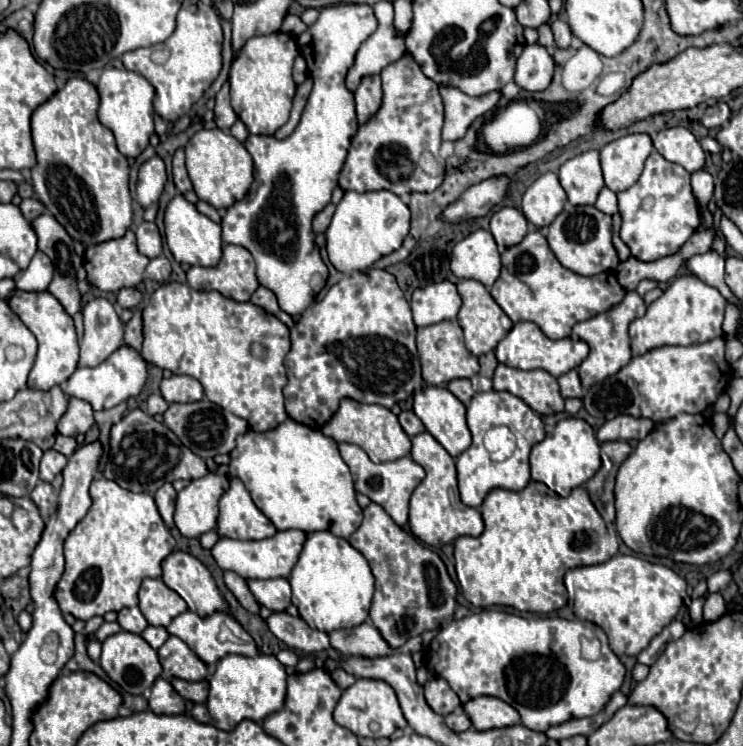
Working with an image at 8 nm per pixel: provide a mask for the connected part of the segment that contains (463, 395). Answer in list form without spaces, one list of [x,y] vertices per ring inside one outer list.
[[[461,378],[461,380],[451,380],[451,382],[447,384],[447,390],[453,392],[465,406],[469,404],[469,400],[471,400],[473,394],[475,394],[473,388],[471,388],[471,382],[469,382],[469,380],[463,380],[463,378]]]

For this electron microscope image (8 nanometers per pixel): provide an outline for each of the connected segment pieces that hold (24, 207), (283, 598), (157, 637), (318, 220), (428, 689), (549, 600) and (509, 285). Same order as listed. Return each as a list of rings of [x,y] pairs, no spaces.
[[[27,198],[19,204],[19,210],[21,210],[21,214],[25,216],[27,222],[33,222],[43,212],[43,204],[37,198]]]
[[[285,578],[247,580],[247,586],[253,598],[273,612],[281,612],[291,604],[291,586]]]
[[[147,626],[145,632],[143,632],[141,636],[149,642],[151,648],[157,650],[157,648],[159,648],[167,638],[169,638],[169,632],[167,632],[165,628],[161,628],[161,626],[159,626],[159,628],[155,628],[155,626]]]
[[[327,204],[315,218],[313,218],[313,232],[315,234],[323,234],[333,218],[333,212],[335,212],[335,206],[333,204]]]
[[[431,678],[423,688],[425,688],[425,700],[427,700],[427,704],[437,714],[441,714],[441,716],[451,714],[461,704],[461,700],[449,688],[449,684],[445,682],[445,678]]]
[[[529,482],[523,490],[491,490],[481,504],[485,530],[477,538],[459,536],[455,540],[455,568],[463,596],[479,608],[511,606],[521,612],[547,614],[567,604],[563,598],[563,576],[569,568],[607,562],[617,554],[617,538],[611,538],[599,512],[595,510],[583,486],[575,488],[567,498],[561,498],[541,482]]]
[[[531,232],[523,238],[523,242],[505,250],[501,254],[501,264],[501,274],[491,286],[493,300],[503,308],[511,322],[535,322],[541,332],[553,340],[571,336],[571,328],[577,322],[611,310],[625,296],[625,288],[617,282],[613,272],[581,276],[561,266],[541,232]]]

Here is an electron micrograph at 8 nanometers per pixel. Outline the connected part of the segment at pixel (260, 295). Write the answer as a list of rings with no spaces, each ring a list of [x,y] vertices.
[[[259,286],[259,288],[253,292],[251,302],[257,304],[257,306],[261,306],[261,308],[265,308],[265,310],[271,312],[271,314],[277,314],[277,312],[279,312],[279,304],[277,304],[275,294],[273,294],[269,288],[265,288],[265,286]]]

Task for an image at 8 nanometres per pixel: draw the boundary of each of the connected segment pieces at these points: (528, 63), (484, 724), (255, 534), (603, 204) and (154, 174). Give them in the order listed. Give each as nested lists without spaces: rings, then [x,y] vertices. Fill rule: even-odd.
[[[533,44],[525,46],[523,54],[517,60],[515,84],[527,92],[545,90],[553,78],[553,58],[545,46]]]
[[[479,696],[465,704],[465,712],[477,730],[507,728],[521,722],[517,710],[493,696]]]
[[[231,478],[231,488],[221,496],[217,532],[227,538],[263,540],[277,530],[271,520],[253,504],[239,478]]]
[[[603,188],[599,192],[599,198],[595,202],[595,208],[601,210],[603,214],[609,214],[609,216],[615,216],[617,214],[617,196],[613,190],[609,188]]]
[[[159,156],[149,158],[141,168],[139,168],[139,180],[137,180],[137,202],[141,208],[149,208],[155,204],[163,192],[167,174],[165,174],[165,164]]]

